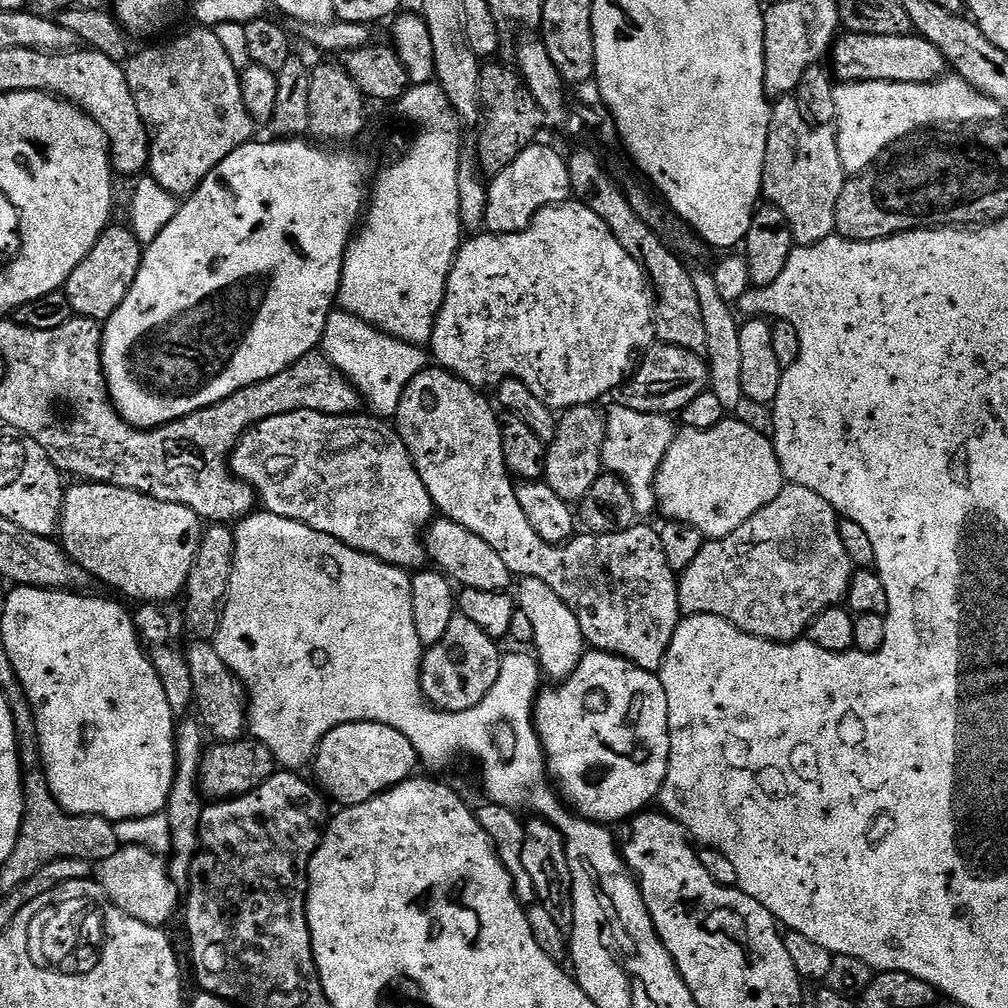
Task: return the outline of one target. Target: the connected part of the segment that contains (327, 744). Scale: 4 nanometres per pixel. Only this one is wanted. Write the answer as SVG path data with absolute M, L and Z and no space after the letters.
M356 722L343 723L342 726L336 726L334 730L327 732L313 757L312 770L316 774L314 778L317 785L330 800L332 798L341 807L352 807L409 779L415 773L415 768L418 768L418 763L419 756L413 743L394 727L386 726L385 723Z

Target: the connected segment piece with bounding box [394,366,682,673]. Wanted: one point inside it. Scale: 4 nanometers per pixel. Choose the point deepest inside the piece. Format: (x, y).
(625, 595)

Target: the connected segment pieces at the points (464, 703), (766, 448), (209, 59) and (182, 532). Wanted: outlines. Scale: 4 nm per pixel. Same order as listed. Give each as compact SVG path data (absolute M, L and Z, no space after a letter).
M453 615L446 634L442 634L442 638L438 638L438 642L423 653L420 662L420 685L428 703L433 708L441 708L444 712L461 712L478 706L478 702L482 702L482 698L486 698L486 694L490 694L494 682L498 682L502 651L500 652L500 648L496 644L499 643L493 637L488 636L486 630L482 630L482 626L470 622L470 618L465 616Z
M726 418L718 422L718 426L710 426L710 430L684 428L677 431L656 474L656 508L661 512L661 517L688 524L708 540L721 540L726 538L726 534L734 534L734 530L758 514L758 510L770 506L785 483L771 439L734 418Z
M193 27L189 32L174 37L165 48L156 44L153 48L142 49L126 64L130 94L134 94L138 114L142 114L142 122L150 133L152 149L148 155L147 171L162 186L162 190L177 198L191 197L195 193L192 191L209 179L214 166L249 143L258 128L257 121L252 119L242 102L240 73L230 60L230 55L226 54L211 27Z
M76 482L76 484L67 489L64 493L64 503L60 506L60 526L58 529L59 543L63 544L66 554L70 554L70 558L74 558L74 562L78 562L78 566L82 566L92 576L93 581L109 584L116 593L121 597L129 596L135 602L143 602L146 604L162 604L172 602L183 593L188 575L190 574L190 566L194 566L194 554L198 554L198 546L200 539L204 536L205 525L202 523L200 516L194 514L194 510L190 510L186 506L178 506L174 502L162 502L158 498L150 498L141 492L135 492L129 488L119 488L113 484L97 484L95 482Z

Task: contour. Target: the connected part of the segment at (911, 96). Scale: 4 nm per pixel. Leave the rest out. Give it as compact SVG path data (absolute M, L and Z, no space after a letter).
M945 74L941 76L940 79L935 80L932 84L895 84L894 82L890 82L889 80L865 80L863 82L848 82L845 83L841 88L844 88L841 90L841 92L839 89L833 91L832 93L832 110L834 113L834 127L836 129L836 141L838 142L838 154L845 158L851 158L851 156L868 156L867 158L875 158L881 156L881 154L884 153L887 150L887 148L892 144L894 138L908 136L911 132L919 132L921 130L932 130L935 129L937 126L944 126L940 124L964 124L967 122L967 120L984 120L983 122L996 122L999 121L1002 116L1002 109L999 108L998 105L996 105L996 103L993 100L991 100L990 98L986 98L978 90L974 90L974 86L970 86L969 84L967 84L966 81L964 81L964 79L961 78L961 76L957 76L955 74Z

